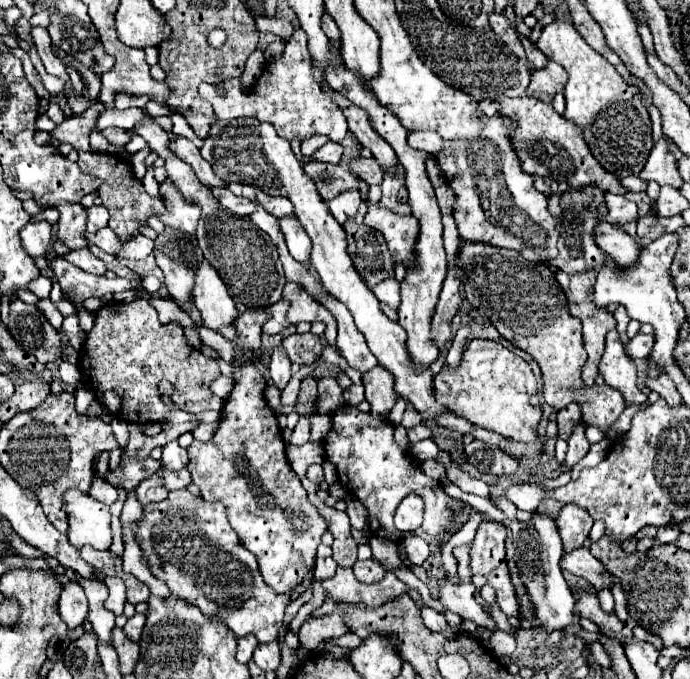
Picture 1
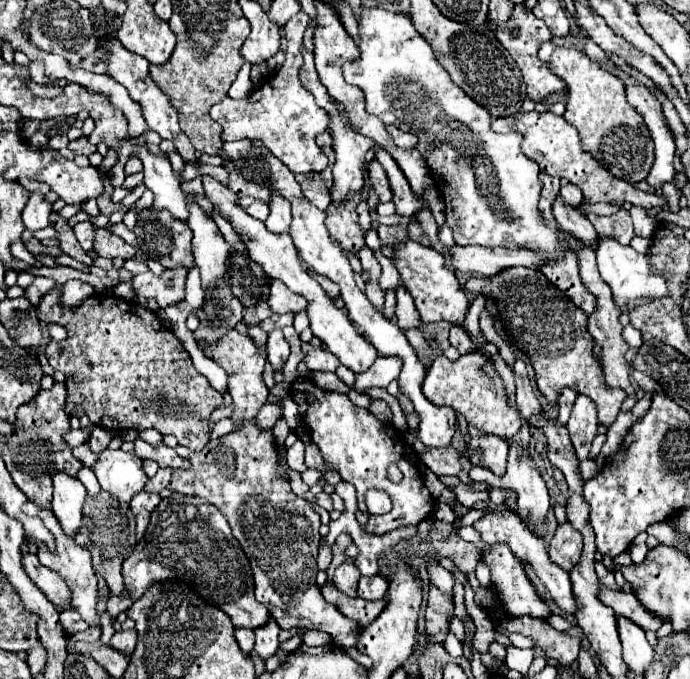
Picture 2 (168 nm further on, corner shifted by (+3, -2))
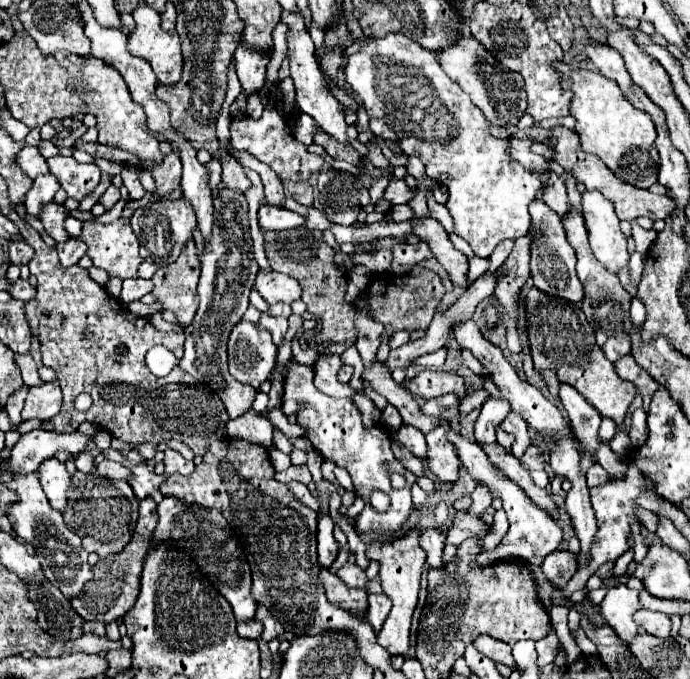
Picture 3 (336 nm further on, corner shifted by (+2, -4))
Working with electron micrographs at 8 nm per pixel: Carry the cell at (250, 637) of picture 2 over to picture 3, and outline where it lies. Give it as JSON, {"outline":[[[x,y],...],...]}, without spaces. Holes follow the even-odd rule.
{"outline":[[[258,620],[252,622],[240,622],[238,624],[238,636],[248,638],[248,640],[258,640],[262,634],[262,624]]]}

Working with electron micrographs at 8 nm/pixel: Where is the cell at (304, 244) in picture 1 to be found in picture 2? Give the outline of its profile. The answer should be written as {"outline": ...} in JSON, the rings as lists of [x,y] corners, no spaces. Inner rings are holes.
{"outline":[[[271,192],[269,206],[271,206],[271,214],[265,220],[267,230],[277,232],[277,234],[279,232],[289,232],[289,226],[291,226],[291,204],[285,202],[285,198],[281,194]]]}

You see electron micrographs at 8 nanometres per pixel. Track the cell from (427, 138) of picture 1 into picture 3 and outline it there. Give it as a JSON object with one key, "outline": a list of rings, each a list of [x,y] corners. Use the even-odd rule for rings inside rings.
{"outline":[[[370,120],[370,130],[372,130],[374,134],[378,134],[378,136],[382,136],[382,138],[398,144],[398,136],[388,128],[388,124],[386,124],[384,120]]]}

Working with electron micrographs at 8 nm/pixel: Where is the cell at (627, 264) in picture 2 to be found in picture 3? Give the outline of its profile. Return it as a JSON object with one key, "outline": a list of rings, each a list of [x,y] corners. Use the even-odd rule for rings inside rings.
{"outline":[[[586,190],[582,194],[582,206],[594,256],[610,272],[618,274],[628,264],[630,254],[626,250],[626,236],[618,226],[620,222],[612,202],[606,200],[598,190]]]}

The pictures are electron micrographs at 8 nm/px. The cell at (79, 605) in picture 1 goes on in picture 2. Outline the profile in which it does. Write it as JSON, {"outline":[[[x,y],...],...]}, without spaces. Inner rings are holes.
{"outline":[[[23,554],[21,566],[31,582],[57,606],[57,610],[69,608],[69,588],[65,586],[65,580],[57,572],[41,566],[37,554]]]}

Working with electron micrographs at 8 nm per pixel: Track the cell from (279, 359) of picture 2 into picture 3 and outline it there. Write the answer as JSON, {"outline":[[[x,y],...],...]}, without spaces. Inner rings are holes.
{"outline":[[[264,312],[258,326],[260,326],[260,328],[266,328],[266,330],[272,334],[272,340],[274,340],[274,344],[276,344],[278,348],[284,344],[284,334],[286,334],[286,330],[288,330],[288,322],[286,322],[284,316],[274,318],[274,316],[270,316],[268,312]]]}

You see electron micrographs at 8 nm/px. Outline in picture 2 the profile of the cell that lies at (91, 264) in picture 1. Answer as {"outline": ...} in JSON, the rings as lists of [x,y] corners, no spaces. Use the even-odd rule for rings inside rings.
{"outline":[[[51,212],[49,222],[51,222],[51,226],[57,230],[57,240],[59,240],[61,250],[63,250],[65,254],[69,254],[71,258],[75,258],[75,260],[79,260],[79,262],[91,266],[93,260],[87,256],[85,250],[81,250],[77,238],[75,238],[75,234],[73,234],[73,228],[67,224],[67,220],[61,218],[57,212]]]}

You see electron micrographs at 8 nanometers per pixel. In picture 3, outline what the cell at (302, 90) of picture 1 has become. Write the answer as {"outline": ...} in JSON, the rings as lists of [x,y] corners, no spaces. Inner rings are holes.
{"outline":[[[264,108],[262,116],[258,120],[244,116],[244,118],[232,118],[230,120],[230,146],[234,150],[244,150],[264,164],[268,164],[280,180],[308,180],[314,172],[324,168],[324,158],[310,154],[308,146],[298,142],[288,126],[288,120],[284,114],[280,114],[276,108]]]}

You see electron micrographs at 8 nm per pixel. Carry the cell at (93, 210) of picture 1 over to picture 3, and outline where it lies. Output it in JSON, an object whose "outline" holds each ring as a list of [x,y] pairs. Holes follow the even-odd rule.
{"outline":[[[70,238],[64,244],[56,244],[56,250],[60,254],[60,264],[62,266],[72,266],[86,254],[88,248],[86,248],[86,242],[82,242],[78,238]]]}

